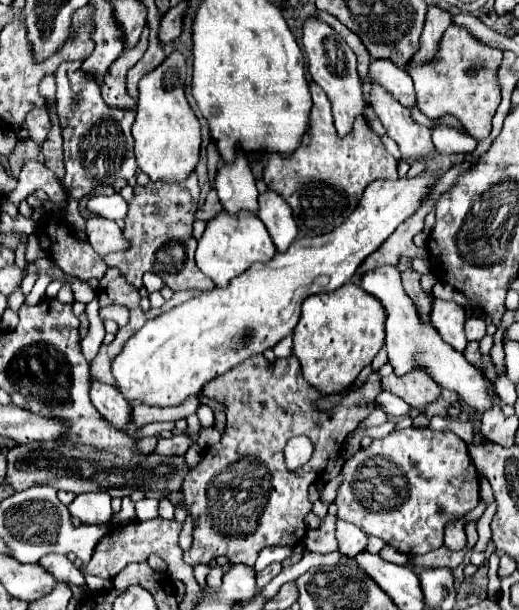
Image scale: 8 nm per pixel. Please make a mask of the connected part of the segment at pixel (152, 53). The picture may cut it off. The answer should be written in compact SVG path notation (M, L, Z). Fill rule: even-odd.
M148 16L148 24L150 24L150 46L146 50L146 54L140 58L140 62L128 72L126 76L126 88L128 88L128 94L136 100L138 98L138 82L144 74L148 74L148 70L154 70L156 66L160 66L160 62L166 58L160 42L158 42L158 26L160 26L160 20L154 20L154 16Z

